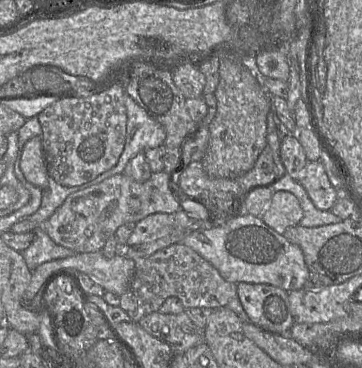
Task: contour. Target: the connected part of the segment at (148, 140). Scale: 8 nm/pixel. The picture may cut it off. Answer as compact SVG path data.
M127 93L125 94L125 106L127 110L126 143L117 164L83 184L82 189L96 185L111 176L122 174L126 164L138 153L164 144L166 139L164 127L151 118Z

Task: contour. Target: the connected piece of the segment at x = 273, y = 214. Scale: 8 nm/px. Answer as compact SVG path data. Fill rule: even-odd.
M275 191L269 205L261 215L262 221L284 235L288 227L296 226L303 218L303 210L295 195L289 191Z

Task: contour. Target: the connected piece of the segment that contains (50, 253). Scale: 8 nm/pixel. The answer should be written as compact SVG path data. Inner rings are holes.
M35 229L35 237L31 245L22 252L23 258L31 271L45 262L63 259L76 255L71 249L55 243L42 229Z

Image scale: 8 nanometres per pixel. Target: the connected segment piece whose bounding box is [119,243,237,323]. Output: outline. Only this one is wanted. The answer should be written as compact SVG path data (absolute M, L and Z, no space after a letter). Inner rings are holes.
M175 243L148 257L135 260L134 275L127 291L120 296L119 307L128 314L131 321L138 323L143 316L158 312L161 305L169 297L177 297L186 310L190 308L218 309L226 307L236 296L237 284L226 281L214 266L190 247L182 243Z

